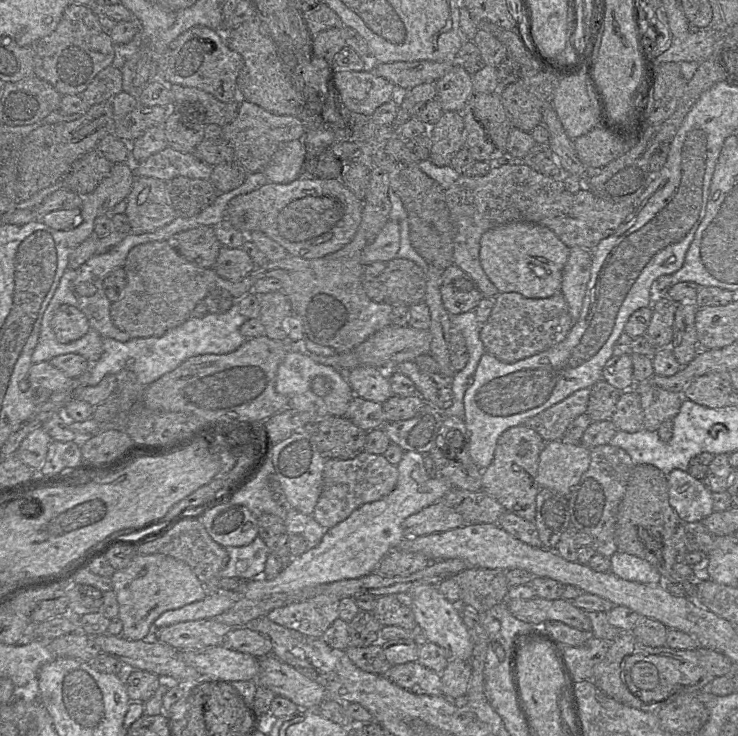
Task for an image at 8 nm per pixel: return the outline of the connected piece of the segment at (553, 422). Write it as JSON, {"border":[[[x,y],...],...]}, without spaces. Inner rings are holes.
{"border":[[[590,388],[575,391],[564,400],[526,419],[523,425],[535,430],[546,443],[560,440],[569,424],[577,416],[586,413],[589,395]]]}

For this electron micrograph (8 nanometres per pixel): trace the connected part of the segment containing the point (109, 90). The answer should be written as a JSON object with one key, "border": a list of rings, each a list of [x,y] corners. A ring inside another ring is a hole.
{"border":[[[110,65],[95,76],[87,89],[81,93],[81,97],[91,107],[110,101],[122,91],[122,73],[120,69]]]}

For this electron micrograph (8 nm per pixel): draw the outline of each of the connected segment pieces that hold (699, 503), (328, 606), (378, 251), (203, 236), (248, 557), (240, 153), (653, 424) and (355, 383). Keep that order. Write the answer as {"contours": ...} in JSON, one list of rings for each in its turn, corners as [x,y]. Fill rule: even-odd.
{"contours":[[[[680,469],[672,470],[667,480],[669,503],[682,523],[699,522],[714,512],[713,493],[703,480]]],[[[320,594],[276,608],[267,614],[272,622],[313,638],[322,638],[339,618],[339,597]]],[[[389,219],[376,239],[362,252],[361,262],[368,265],[375,261],[388,262],[396,258],[400,248],[400,225]]],[[[210,226],[180,232],[167,242],[179,255],[202,268],[214,268],[222,248],[214,228]]],[[[259,535],[249,545],[224,548],[229,555],[229,561],[219,572],[219,579],[239,577],[252,580],[263,575],[270,551]]],[[[242,101],[237,118],[222,127],[221,138],[234,152],[234,162],[247,173],[263,172],[277,149],[286,142],[303,139],[306,133],[304,123],[291,115],[274,115],[257,104]]],[[[647,383],[635,384],[633,388],[639,391],[644,412],[644,429],[657,431],[664,421],[672,420],[679,412],[683,401],[682,393]]],[[[360,366],[344,374],[357,397],[382,404],[393,396],[389,380],[376,367]]]]}

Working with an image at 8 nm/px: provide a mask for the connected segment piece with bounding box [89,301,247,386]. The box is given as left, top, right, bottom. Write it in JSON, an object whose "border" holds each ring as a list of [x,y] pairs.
{"border":[[[237,303],[223,314],[209,314],[204,318],[190,317],[186,322],[177,326],[160,337],[147,337],[147,338],[133,338],[128,342],[120,342],[112,338],[103,338],[103,353],[100,359],[90,364],[89,386],[97,385],[106,375],[117,374],[123,369],[133,371],[139,383],[142,386],[148,386],[164,374],[173,371],[180,364],[187,359],[204,354],[228,354],[238,349],[246,340],[240,333],[240,327],[247,321],[247,319],[240,313],[240,308]]]}

